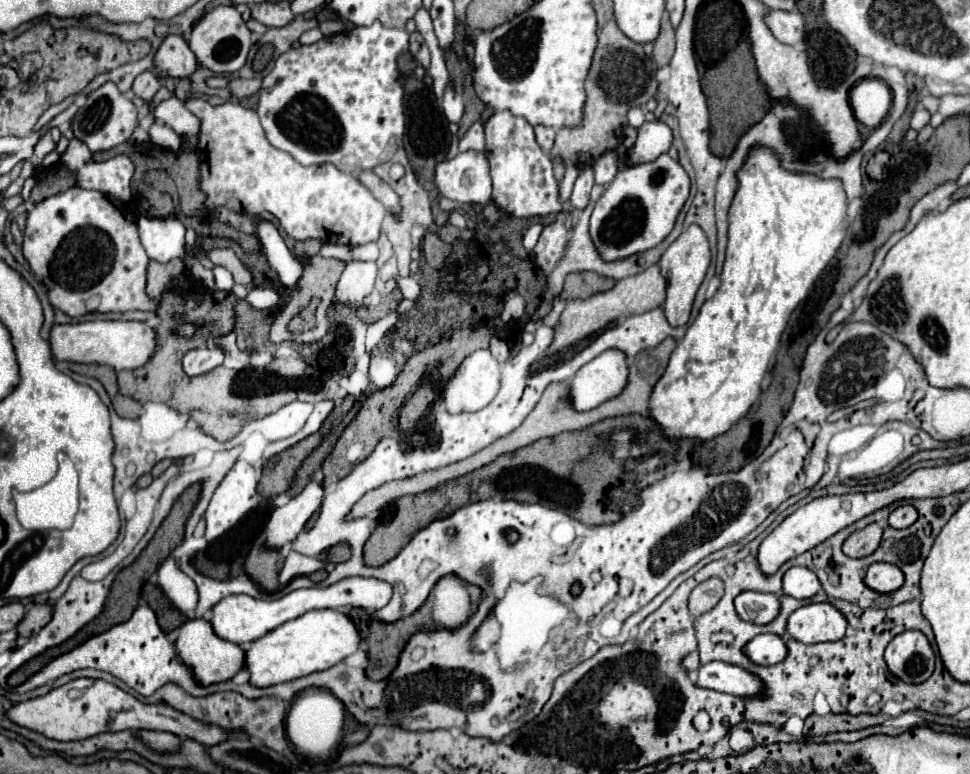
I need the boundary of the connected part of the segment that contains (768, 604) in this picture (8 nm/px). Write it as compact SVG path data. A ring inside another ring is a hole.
M742 591L734 599L734 609L742 621L750 621L756 625L770 623L780 611L780 599L774 593L758 593L758 591Z

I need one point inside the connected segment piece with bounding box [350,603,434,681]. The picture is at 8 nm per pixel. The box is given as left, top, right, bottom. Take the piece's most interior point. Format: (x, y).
(383, 639)

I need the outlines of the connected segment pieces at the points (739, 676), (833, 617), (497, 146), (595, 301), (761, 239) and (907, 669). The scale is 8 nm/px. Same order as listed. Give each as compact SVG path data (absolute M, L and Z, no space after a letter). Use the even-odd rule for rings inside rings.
M710 661L706 665L700 665L696 685L704 689L730 693L730 695L740 695L740 697L762 695L762 683L756 675L724 661Z
M812 603L796 609L786 623L786 631L800 643L822 643L842 639L848 621L830 603Z
M498 111L486 121L486 155L490 161L490 175L494 181L492 201L514 217L542 217L560 211L562 203L558 199L558 183L552 173L552 159L540 149L534 139L534 129L526 119L514 117L510 111Z
M652 265L646 271L636 273L632 277L620 279L612 289L608 289L604 293L596 293L588 299L570 299L566 309L562 311L560 325L554 331L554 341L548 347L548 353L556 353L556 351L572 345L574 341L580 341L580 339L604 329L612 321L616 321L620 315L646 313L650 309L656 309L664 303L664 299L666 299L666 279L660 275L658 265Z
M758 145L748 151L748 159L736 173L736 179L738 189L728 215L730 227L722 285L716 295L702 305L698 317L674 349L666 373L660 383L656 383L650 399L650 417L654 417L664 433L674 439L714 439L748 413L760 395L762 379L792 311L808 295L846 235L848 203L840 179L822 179L814 173L786 171L774 149Z
M904 631L886 647L888 669L904 683L924 683L934 673L936 655L922 631Z

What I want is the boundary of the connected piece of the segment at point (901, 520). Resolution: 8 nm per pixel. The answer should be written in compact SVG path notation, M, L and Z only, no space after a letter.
M900 505L890 513L888 525L894 529L904 529L904 527L910 527L916 519L918 519L918 513L912 505Z

